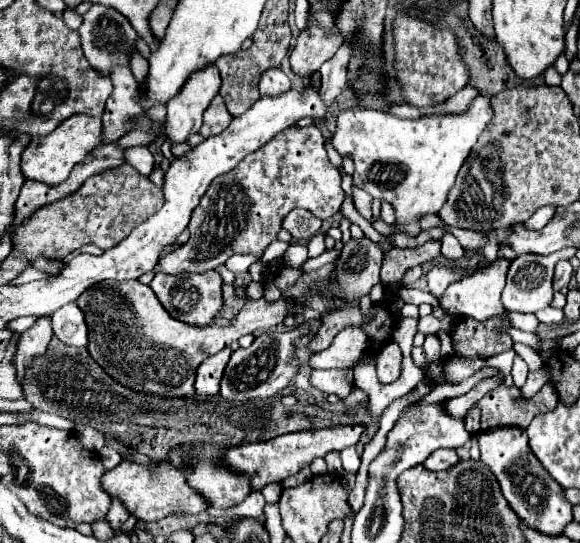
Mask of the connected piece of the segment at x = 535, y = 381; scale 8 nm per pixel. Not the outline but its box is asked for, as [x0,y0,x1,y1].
[521,368,551,398]

